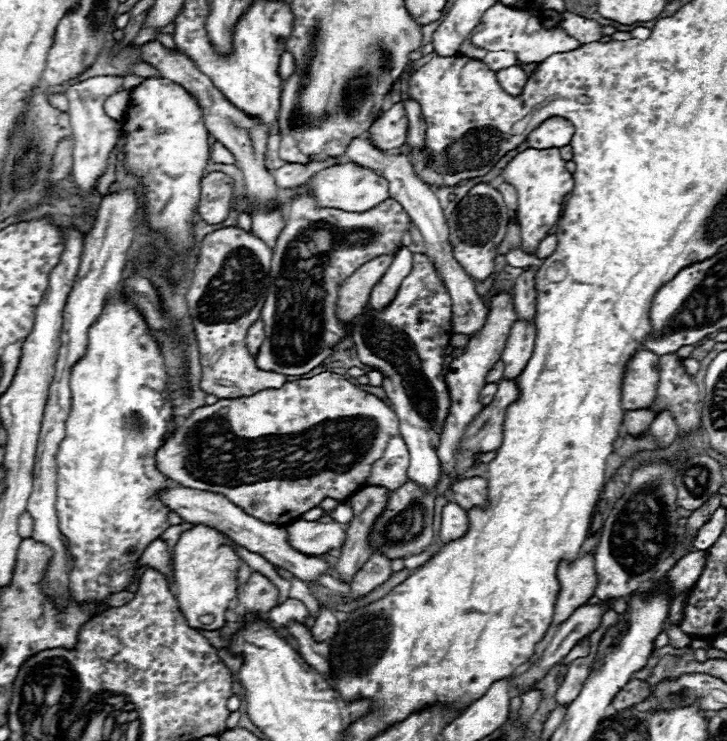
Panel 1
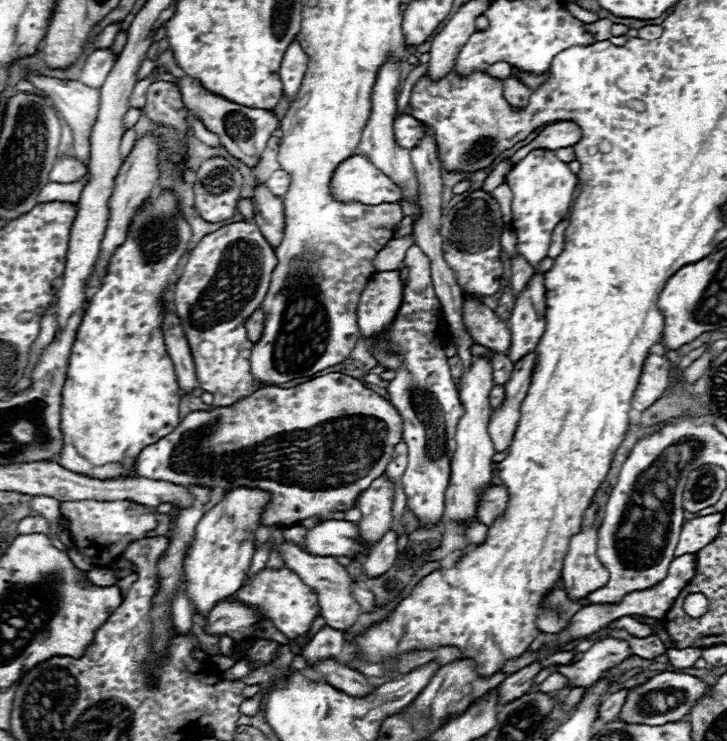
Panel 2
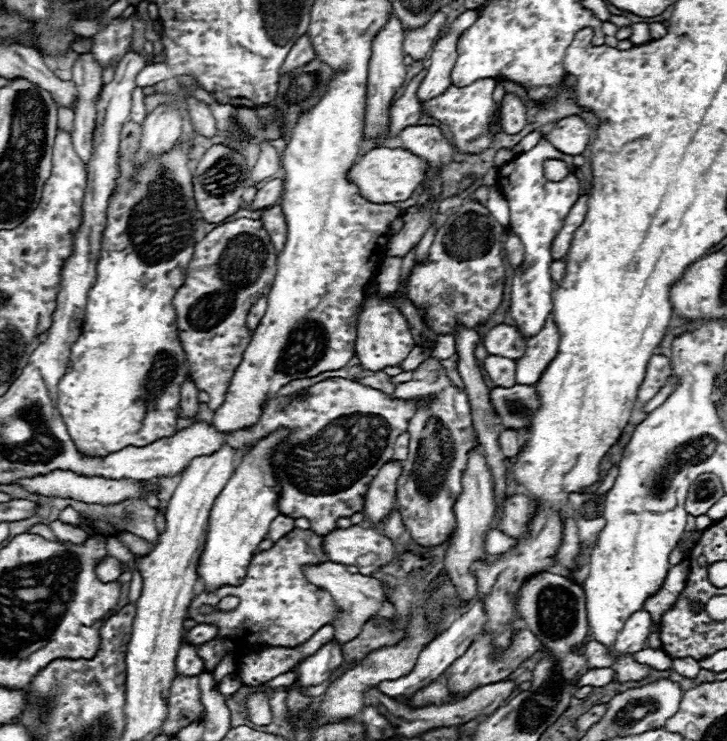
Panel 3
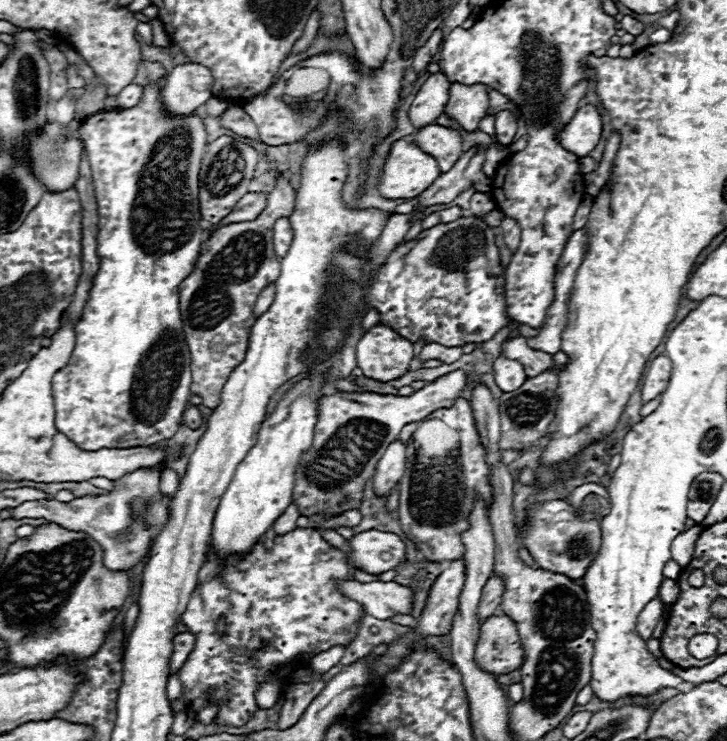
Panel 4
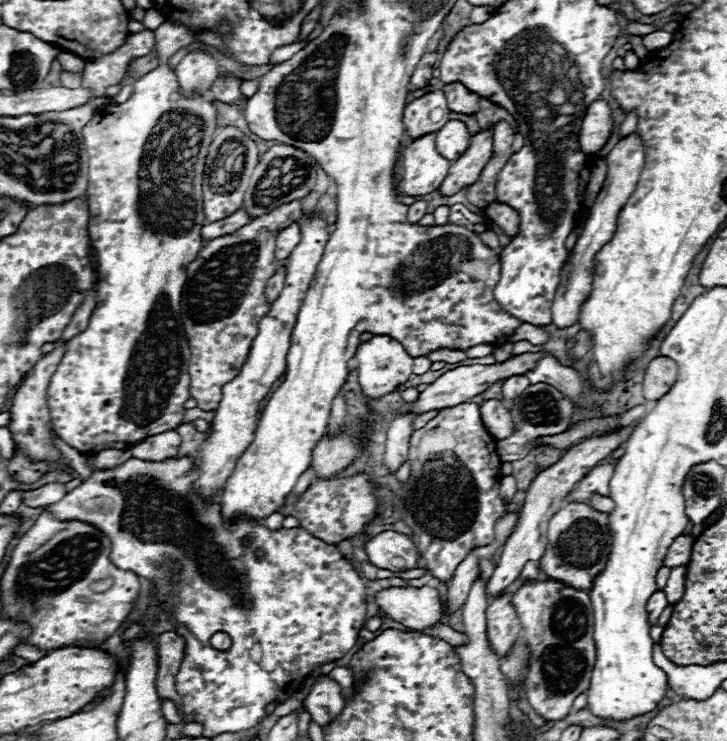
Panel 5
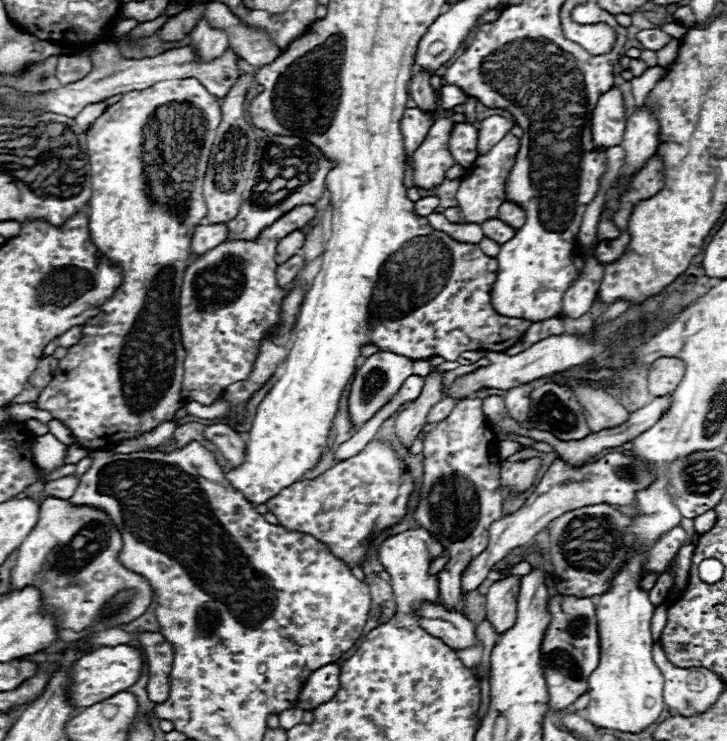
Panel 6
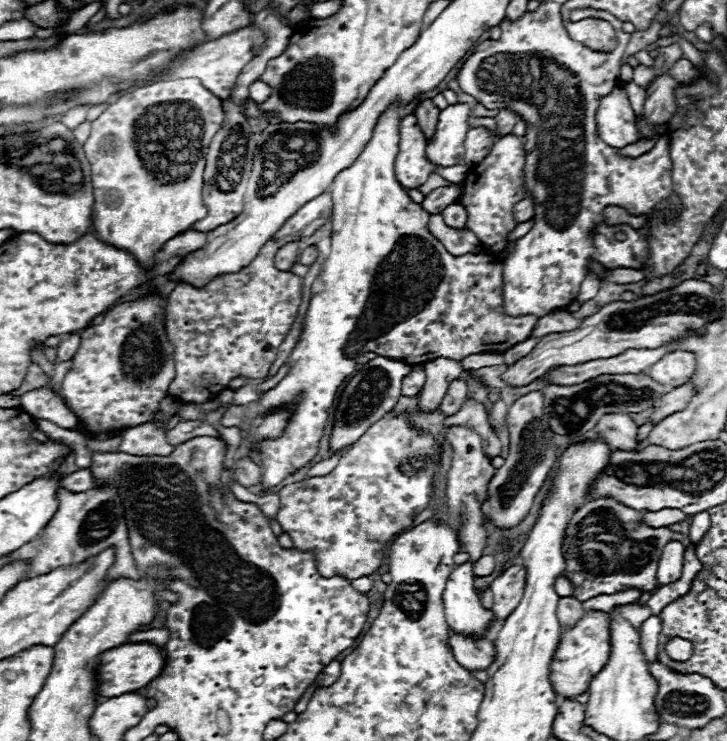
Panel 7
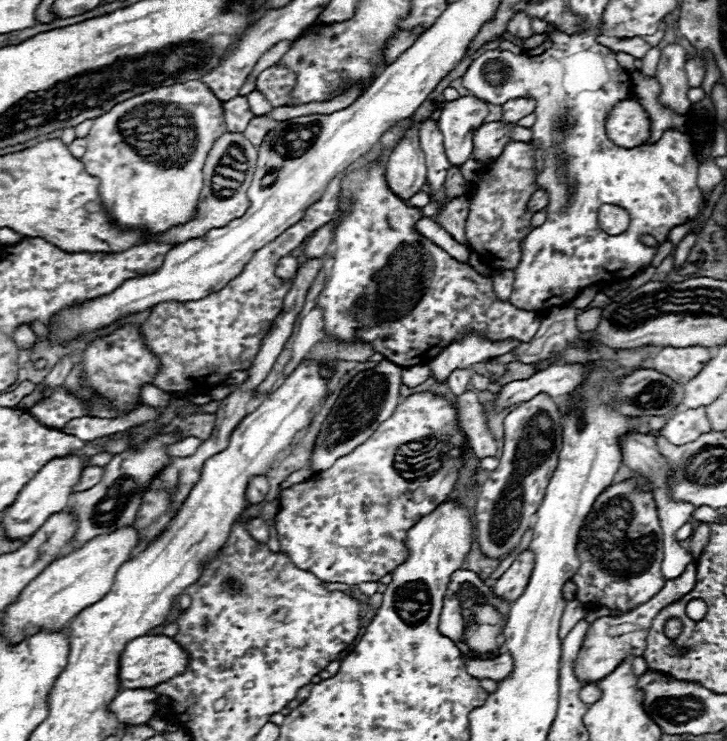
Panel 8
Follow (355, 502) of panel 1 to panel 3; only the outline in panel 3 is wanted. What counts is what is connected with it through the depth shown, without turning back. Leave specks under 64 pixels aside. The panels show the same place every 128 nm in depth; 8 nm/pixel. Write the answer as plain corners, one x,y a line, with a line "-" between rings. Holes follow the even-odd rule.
388,462
384,464
384,468
380,468
380,472
374,476
370,490
366,494
366,502
364,502
364,516
372,522
384,522
396,502
396,482
398,476
402,472
402,464
400,462

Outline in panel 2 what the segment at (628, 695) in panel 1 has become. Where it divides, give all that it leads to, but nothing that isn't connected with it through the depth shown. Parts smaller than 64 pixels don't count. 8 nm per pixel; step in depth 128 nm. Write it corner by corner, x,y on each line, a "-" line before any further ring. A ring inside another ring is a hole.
622,688
622,690
618,690
618,692
614,692
614,694
608,694
606,698
604,698
604,702
600,704
600,720
602,722
612,722
614,718
618,718
620,716
620,710
622,710
622,706
624,706
624,702
626,702
626,696
628,696
628,688

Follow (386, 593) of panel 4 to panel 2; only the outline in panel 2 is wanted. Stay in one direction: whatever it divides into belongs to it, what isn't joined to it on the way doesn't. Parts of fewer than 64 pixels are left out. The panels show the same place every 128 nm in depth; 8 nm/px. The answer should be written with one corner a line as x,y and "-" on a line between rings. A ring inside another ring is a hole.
282,542
280,548
278,548
282,560
284,560
284,566
290,568
292,572
296,572
300,576
300,580
310,586
316,594
318,594
318,600
320,600
320,614
324,616
326,624
332,626
332,628
338,628
338,630
346,630
354,624
354,620
358,618
358,602
352,600
350,596
350,576
348,572
344,570
344,566
340,566
336,562
336,558
332,556
312,556
308,552
304,552
302,548
298,548
296,544
292,542

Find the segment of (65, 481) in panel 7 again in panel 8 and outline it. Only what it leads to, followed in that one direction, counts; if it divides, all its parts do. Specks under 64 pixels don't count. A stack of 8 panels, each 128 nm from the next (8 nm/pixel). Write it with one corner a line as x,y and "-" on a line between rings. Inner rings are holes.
88,466
88,468
84,468
78,484
74,484
72,490
74,492
84,492
84,490
96,486
102,480
102,474
104,474
104,468
100,468
100,466

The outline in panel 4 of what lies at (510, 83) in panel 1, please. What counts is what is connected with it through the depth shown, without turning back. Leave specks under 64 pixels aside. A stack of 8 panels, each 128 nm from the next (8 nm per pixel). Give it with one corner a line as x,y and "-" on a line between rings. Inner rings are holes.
502,110
496,114
496,136
502,144
510,144
518,130
518,120
510,110

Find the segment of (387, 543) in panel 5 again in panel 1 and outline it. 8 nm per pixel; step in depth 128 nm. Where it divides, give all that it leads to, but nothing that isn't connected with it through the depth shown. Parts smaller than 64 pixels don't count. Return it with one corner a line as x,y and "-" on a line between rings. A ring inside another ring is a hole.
328,516
314,522
296,520
286,526
286,532
290,546
306,556
320,556
332,548
340,548
346,538
346,528

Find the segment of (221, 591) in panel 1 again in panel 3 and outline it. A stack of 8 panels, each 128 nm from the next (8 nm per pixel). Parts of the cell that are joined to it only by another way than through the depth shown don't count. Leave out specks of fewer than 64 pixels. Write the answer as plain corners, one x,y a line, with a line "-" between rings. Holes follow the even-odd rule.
280,428
268,438
260,440
244,458
242,464
236,468
228,484
222,488
220,496
216,498
212,512
208,516
208,532
204,552
198,560
198,578
202,578
204,590
214,592
220,586
236,586
244,580
248,564
256,554
258,544
266,538
270,522
278,516
278,498
280,498
280,484
274,478
270,452
272,448
288,434
288,430

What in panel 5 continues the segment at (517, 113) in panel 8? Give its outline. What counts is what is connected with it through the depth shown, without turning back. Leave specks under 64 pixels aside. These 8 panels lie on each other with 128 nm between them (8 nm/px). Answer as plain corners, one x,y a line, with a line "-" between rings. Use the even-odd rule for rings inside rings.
492,128
472,136
468,150
460,156
460,160
450,164
448,176
440,184
438,192
442,196
452,196
474,184
480,178
480,172
484,170
490,156
492,156

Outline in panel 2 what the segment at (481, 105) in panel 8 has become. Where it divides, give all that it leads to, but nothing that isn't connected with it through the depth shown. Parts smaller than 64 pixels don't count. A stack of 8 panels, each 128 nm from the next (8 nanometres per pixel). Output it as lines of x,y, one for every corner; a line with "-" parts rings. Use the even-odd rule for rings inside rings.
350,156
336,168
330,180
330,194
338,202
360,202
366,206
376,206
384,202
390,204
400,200
400,188
364,156

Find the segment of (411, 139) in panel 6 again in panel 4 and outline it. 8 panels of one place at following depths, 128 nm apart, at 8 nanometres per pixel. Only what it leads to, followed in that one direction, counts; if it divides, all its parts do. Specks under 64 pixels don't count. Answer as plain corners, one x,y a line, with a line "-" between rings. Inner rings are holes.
442,70
432,74
422,84
422,88
418,90
418,94
410,106
410,112
408,112
410,120
416,128
432,124
444,112
444,106
448,102
450,84
452,82
446,78
446,74

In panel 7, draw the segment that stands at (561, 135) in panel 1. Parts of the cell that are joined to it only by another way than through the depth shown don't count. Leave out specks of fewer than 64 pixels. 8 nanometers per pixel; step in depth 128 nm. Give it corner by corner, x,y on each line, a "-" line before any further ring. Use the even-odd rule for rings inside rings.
618,82
616,88
608,96
604,96
604,100
600,100
600,108
596,110
598,136
612,148
624,148
624,146
634,144
638,140
638,130
636,130
636,124
634,124
634,110
630,106
626,90
618,88
618,86
622,86
622,84

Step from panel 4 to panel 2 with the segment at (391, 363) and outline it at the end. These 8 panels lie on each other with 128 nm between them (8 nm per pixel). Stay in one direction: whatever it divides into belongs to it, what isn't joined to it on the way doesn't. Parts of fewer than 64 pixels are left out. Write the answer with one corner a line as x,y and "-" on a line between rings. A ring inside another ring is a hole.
400,270
374,274
358,304
358,328
364,338
380,334
396,316
402,304
402,280

